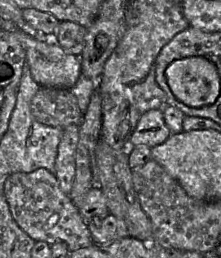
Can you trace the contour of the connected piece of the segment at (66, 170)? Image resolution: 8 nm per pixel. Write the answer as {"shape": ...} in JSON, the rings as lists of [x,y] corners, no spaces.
{"shape":[[[69,125],[63,129],[55,161],[55,176],[58,179],[60,189],[67,195],[71,192],[75,176],[75,153],[78,141],[78,125]]]}

